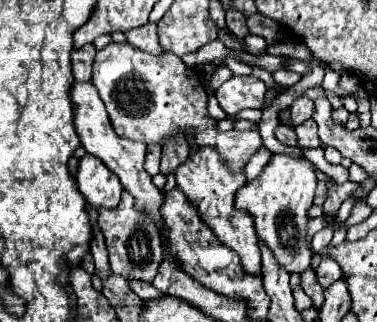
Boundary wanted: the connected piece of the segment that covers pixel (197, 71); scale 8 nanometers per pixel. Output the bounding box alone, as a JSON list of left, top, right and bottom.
[93,42,263,174]

